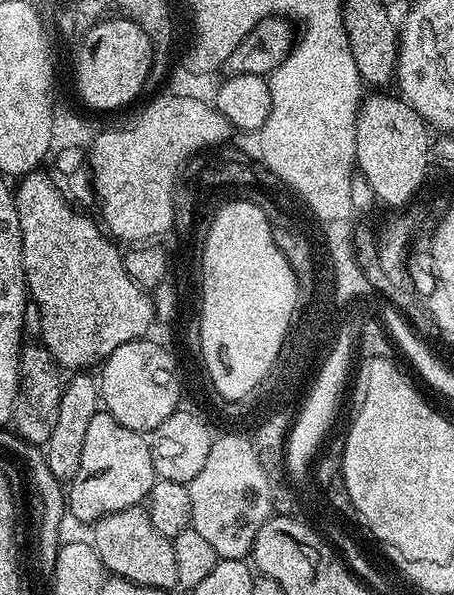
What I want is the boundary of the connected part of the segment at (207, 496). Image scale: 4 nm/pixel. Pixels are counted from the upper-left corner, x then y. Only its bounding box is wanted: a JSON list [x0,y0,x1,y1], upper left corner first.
[189,438,272,559]

